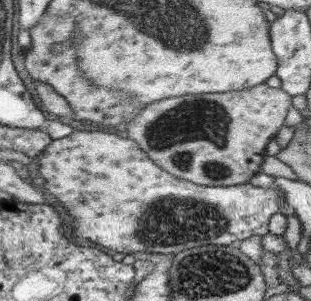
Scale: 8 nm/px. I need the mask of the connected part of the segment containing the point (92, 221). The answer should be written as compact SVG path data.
M73 131L70 135L53 140L53 142L44 149L44 153L38 157L37 172L46 183L43 187L56 198L58 204L63 206L72 218L72 232L74 236L88 239L88 243L98 244L105 248L110 248L114 252L128 255L134 252L154 253L154 254L178 254L187 249L198 248L203 246L231 246L242 243L244 239L256 237L256 235L266 235L268 233L268 225L270 219L274 217L274 213L281 213L282 203L286 201L284 195L286 193L280 188L262 188L254 186L250 182L237 186L205 186L191 182L190 180L179 178L172 175L166 168L160 167L150 156L140 147L137 141L132 138L120 137L114 133L93 132L93 131Z

